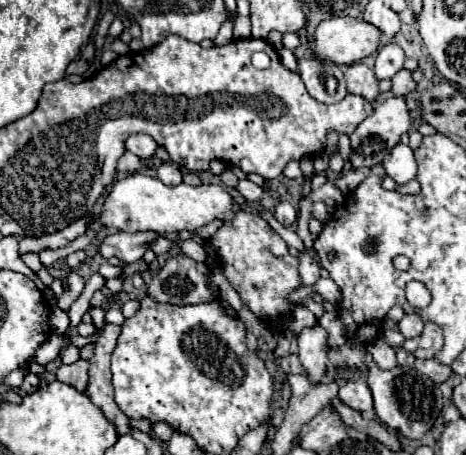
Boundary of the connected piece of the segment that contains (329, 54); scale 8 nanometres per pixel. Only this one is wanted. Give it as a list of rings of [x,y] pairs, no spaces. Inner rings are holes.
[[[333,17],[321,21],[313,37],[313,53],[321,61],[351,65],[379,49],[381,31],[359,17]]]

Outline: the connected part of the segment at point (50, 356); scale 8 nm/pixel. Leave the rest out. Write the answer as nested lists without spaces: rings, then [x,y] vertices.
[[[52,333],[47,341],[45,341],[36,351],[32,362],[38,363],[40,365],[46,365],[57,358],[61,348],[66,347],[67,345],[68,340],[66,340],[63,335]]]

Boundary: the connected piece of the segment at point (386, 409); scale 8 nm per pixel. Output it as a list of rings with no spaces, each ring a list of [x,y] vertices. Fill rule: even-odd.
[[[367,355],[367,363],[369,363],[369,373],[367,373],[367,385],[373,393],[373,401],[375,401],[375,413],[379,417],[379,421],[401,433],[407,439],[421,439],[435,423],[435,419],[441,413],[443,407],[443,399],[441,399],[441,391],[439,387],[423,373],[419,373],[413,367],[393,367],[389,371],[379,369],[371,355]]]

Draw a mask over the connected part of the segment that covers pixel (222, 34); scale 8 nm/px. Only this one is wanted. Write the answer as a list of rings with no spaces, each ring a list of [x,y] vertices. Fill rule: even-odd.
[[[225,21],[225,23],[221,25],[221,31],[219,31],[217,39],[215,39],[215,45],[225,45],[225,43],[229,43],[231,39],[233,39],[233,23],[231,23],[231,21]]]

